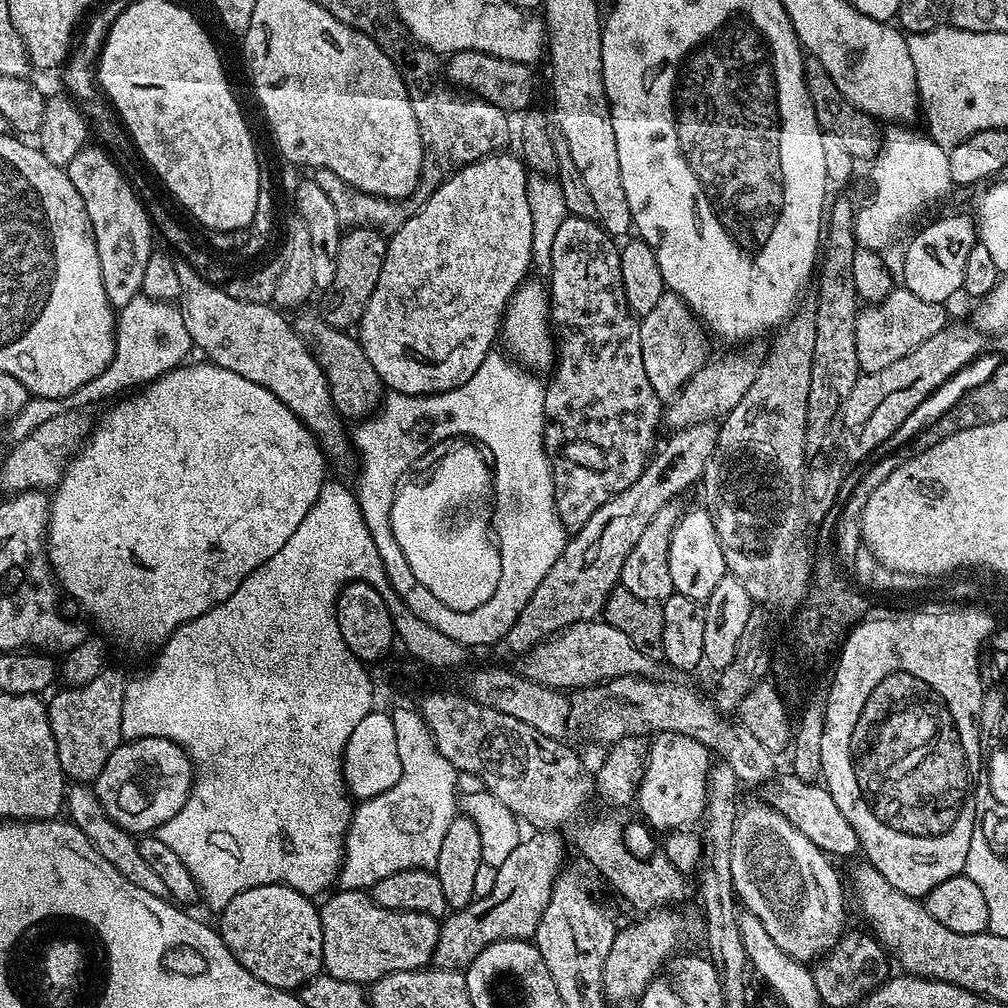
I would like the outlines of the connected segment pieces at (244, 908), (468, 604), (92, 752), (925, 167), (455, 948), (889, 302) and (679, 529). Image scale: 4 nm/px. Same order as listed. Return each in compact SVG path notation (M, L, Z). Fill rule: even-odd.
M267 884L246 890L219 913L218 931L228 949L254 978L266 986L299 990L307 980L321 975L322 922L317 905L285 884Z
M445 434L436 442L427 444L422 450L422 458L418 458L418 470L410 474L407 470L397 473L396 501L391 504L388 517L390 534L394 534L398 550L409 568L411 581L425 587L442 606L468 610L482 600L492 604L496 593L500 592L503 550L492 550L494 546L490 546L486 554L484 550L480 552L480 546L486 542L480 542L478 536L472 536L474 524L460 524L454 520L454 524L442 522L442 526L436 528L434 519L438 512L448 512L448 508L454 508L464 494L474 496L478 488L486 484L486 474L498 474L492 447L480 436L470 442L468 434ZM420 488L428 489L420 492ZM482 556L486 556L486 574L482 570Z
M105 667L98 678L86 686L61 687L61 692L47 701L48 721L58 750L58 762L65 777L72 782L92 782L106 766L106 758L124 740L122 734L122 698L126 694L126 676Z
M888 126L883 129L880 153L871 161L872 201L856 214L856 243L873 250L884 247L896 236L896 231L911 216L940 200L954 188L950 178L948 149L938 146L923 131L911 132L908 126Z
M537 829L532 836L521 839L513 853L496 868L494 888L489 894L473 899L471 904L453 911L443 919L440 926L439 942L435 948L433 963L440 968L464 970L472 964L474 958L486 948L500 940L530 940L536 935L538 922L544 913L552 893L553 882L563 869L566 856L566 840L559 829Z
M893 287L888 296L876 303L861 307L856 313L856 329L854 342L860 363L861 373L882 370L882 366L890 366L890 362L898 362L910 350L922 346L934 334L938 334L949 323L947 307L944 304L922 302L908 288Z
M697 506L689 512L687 509L677 520L670 538L669 558L673 589L691 600L707 602L710 594L714 594L714 586L718 586L726 574L722 546L718 542L712 515L707 508Z

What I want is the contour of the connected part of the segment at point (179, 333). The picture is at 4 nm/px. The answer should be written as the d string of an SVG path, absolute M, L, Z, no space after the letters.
M143 294L130 298L130 302L126 302L126 306L119 309L116 318L114 354L106 370L102 370L98 378L86 382L86 386L61 400L41 396L29 399L28 404L22 406L19 414L13 420L9 420L3 429L5 445L11 446L22 442L22 438L30 438L30 434L34 434L34 430L38 430L42 422L54 418L54 414L62 414L75 408L87 409L92 406L88 404L94 403L95 400L104 400L107 396L116 398L137 386L151 384L158 377L165 376L171 368L178 368L185 363L189 359L188 351L193 351L193 348L179 307Z

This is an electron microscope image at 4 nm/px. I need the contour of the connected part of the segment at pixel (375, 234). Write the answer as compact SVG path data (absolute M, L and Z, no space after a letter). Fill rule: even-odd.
M353 228L341 235L338 271L334 274L334 282L323 289L324 301L318 305L320 315L330 326L352 330L359 325L366 310L366 302L370 302L374 286L378 286L378 274L382 274L382 262L386 262L387 249L388 236L374 228Z

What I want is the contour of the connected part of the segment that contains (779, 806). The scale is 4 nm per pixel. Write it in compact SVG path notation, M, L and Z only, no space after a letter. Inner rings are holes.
M785 772L780 778L780 785L775 788L771 798L768 798L768 802L776 811L782 813L796 829L800 830L802 834L806 834L806 838L810 838L814 842L814 846L818 846L829 857L852 856L860 852L858 834L854 834L854 826L850 826L850 822L846 822L846 818L842 815L842 810L838 810L834 798L830 798L827 788L819 783L800 780L791 772Z

